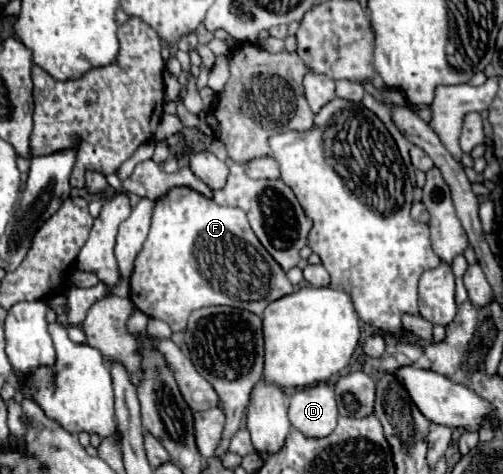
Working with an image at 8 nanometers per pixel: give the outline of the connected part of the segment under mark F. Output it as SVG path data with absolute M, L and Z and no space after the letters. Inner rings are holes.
M187 186L173 188L155 202L151 230L143 244L143 250L135 258L135 268L129 282L131 302L135 308L139 308L149 318L167 322L173 332L183 332L187 328L189 314L203 306L225 304L261 316L267 304L293 292L293 284L287 280L283 268L253 234L247 222L247 214L241 208L219 206Z

